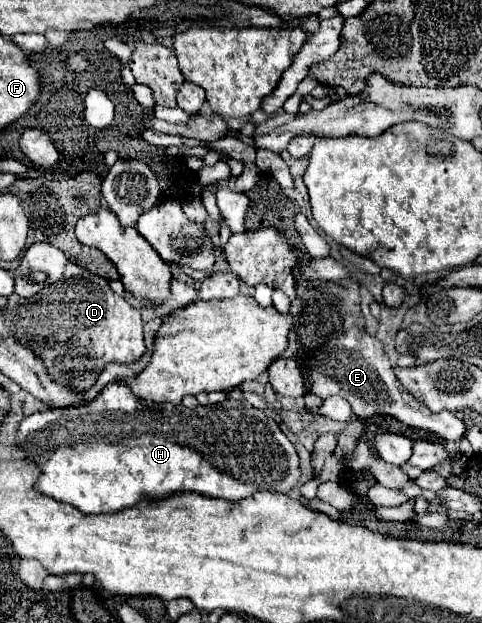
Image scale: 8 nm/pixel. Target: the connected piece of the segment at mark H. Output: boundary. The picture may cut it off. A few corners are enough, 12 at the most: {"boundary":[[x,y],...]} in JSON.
{"boundary":[[118,379],[24,417],[34,489],[88,515],[290,493],[248,401],[148,405]]}

